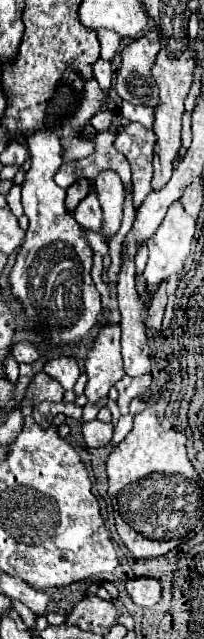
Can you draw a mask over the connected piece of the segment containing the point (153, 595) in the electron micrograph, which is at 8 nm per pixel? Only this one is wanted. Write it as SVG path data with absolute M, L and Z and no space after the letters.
M134 578L126 582L126 590L130 594L130 598L134 600L134 604L142 606L142 608L150 608L160 600L160 582L154 578Z

